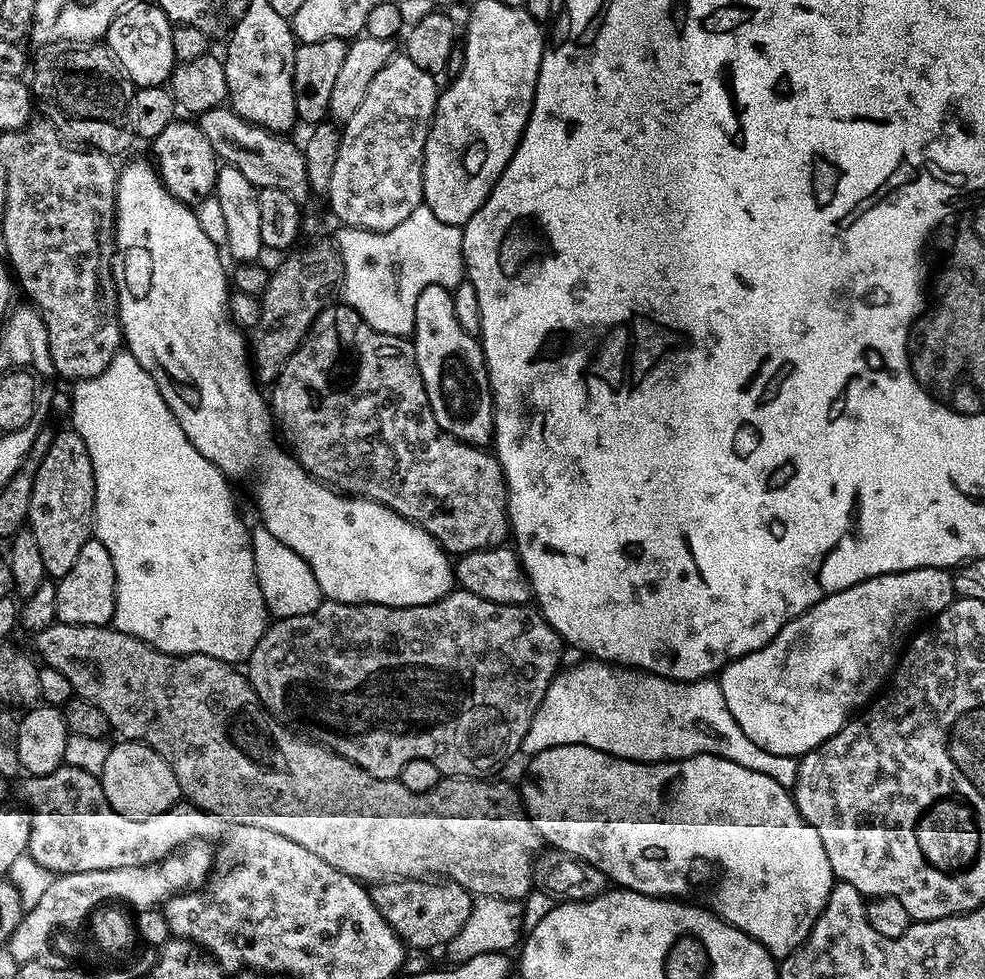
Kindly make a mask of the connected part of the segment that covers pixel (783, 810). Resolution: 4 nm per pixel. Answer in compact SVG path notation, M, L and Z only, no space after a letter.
M563 744L550 750L542 750L537 756L531 757L530 764L532 781L522 788L524 811L532 819L532 825L536 827L541 841L548 848L557 848L578 860L590 862L590 866L602 870L604 877L613 885L629 888L631 892L661 898L695 898L728 924L758 941L773 957L787 958L807 941L814 922L820 917L828 901L834 883L832 867L830 858L826 858L826 846L822 846L822 838L818 838L818 830L814 830L814 826L810 826L810 822L802 818L793 793L774 782L770 774L758 774L758 770L746 770L746 766L738 766L738 762L730 762L726 758L710 754L692 756L688 760L641 762L622 760L609 752L594 750L585 744Z

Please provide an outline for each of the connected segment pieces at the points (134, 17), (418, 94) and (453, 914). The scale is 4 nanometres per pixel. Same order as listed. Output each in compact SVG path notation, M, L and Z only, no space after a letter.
M155 2L129 3L123 12L112 19L106 43L136 88L158 88L171 81L172 69L178 63L172 41L173 27L167 14Z
M403 54L393 55L392 60L386 62L386 66L382 66L382 70L378 70L378 74L374 74L374 82L370 82L369 88L366 89L366 98L362 98L362 106L358 106L358 110L354 110L354 118L343 121L340 145L338 146L338 162L334 162L334 174L330 177L330 186L326 193L326 199L336 208L348 208L351 206L352 200L372 200L373 206L380 208L380 212L374 213L372 221L370 221L370 227L374 232L394 230L394 226L398 226L398 222L406 222L406 218L410 218L410 214L414 214L414 210L424 204L424 151L426 150L426 138L430 134L430 126L436 113L436 99L441 94L441 89L436 88L436 80L437 77L433 73L421 70L419 66L414 66L414 62L410 62L408 56Z
M431 879L422 880L397 880L386 884L375 885L371 889L372 901L386 918L386 922L396 931L397 936L404 941L405 945L412 950L433 950L439 944L451 945L452 939L460 933L462 926L466 926L466 918L470 918L472 901L474 899L471 892L466 891L462 886L458 886L453 880L443 882L433 882Z

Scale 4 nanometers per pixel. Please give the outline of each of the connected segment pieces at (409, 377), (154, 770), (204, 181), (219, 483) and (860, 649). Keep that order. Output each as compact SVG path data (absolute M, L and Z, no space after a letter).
M343 302L329 303L321 310L312 332L315 335L309 334L290 354L270 388L270 407L279 435L284 435L283 443L298 463L315 480L343 495L365 497L413 520L449 554L501 547L510 536L508 487L502 466L491 451L459 440L438 426L411 339L382 334L358 322L356 311Z
M139 742L113 743L106 754L106 766L98 774L104 793L114 810L127 816L158 815L167 808L177 807L178 789L174 770L154 752L149 744Z
M183 118L173 120L166 130L162 130L162 134L151 140L150 148L151 159L161 182L178 202L195 206L215 193L218 157L214 146L210 146L210 141L206 139L206 134L202 134L199 123L187 124Z
M121 350L116 353L110 366L102 370L102 374L77 380L73 388L76 389L72 392L71 427L82 438L82 442L86 442L86 450L90 454L90 462L94 470L96 483L94 536L95 539L100 539L101 546L105 548L101 549L110 561L111 575L116 575L116 585L114 585L116 612L112 616L112 624L117 630L138 637L142 642L154 646L159 652L171 652L173 656L206 654L210 658L218 658L236 666L247 661L252 655L254 646L258 646L262 634L268 629L270 616L275 619L301 616L312 613L323 603L324 597L317 579L300 555L294 554L294 550L284 546L261 524L253 530L252 540L248 537L248 528L236 513L236 504L232 501L231 490L228 489L229 481L223 472L219 472L206 458L202 458L198 450L194 450L190 438L186 438L182 426L178 426L174 414L166 406L154 378L150 378L150 374L146 374L146 370L138 366L138 358L134 358L126 350Z
M915 568L905 572L871 576L870 579L858 582L846 590L824 596L813 608L788 620L786 626L782 626L782 630L778 630L778 634L770 642L766 642L766 646L745 656L739 656L738 659L732 660L726 667L720 669L718 679L722 686L722 698L726 698L726 706L729 708L730 714L734 714L734 722L738 722L738 726L742 726L742 731L745 732L746 738L750 738L750 742L758 742L758 746L762 746L762 750L766 750L770 754L799 758L808 752L813 752L834 734L838 734L838 730L844 728L850 717L859 713L885 687L886 681L891 677L902 655L906 641L917 631L918 626L923 625L929 618L934 618L942 610L946 610L946 606L950 606L953 600L957 599L952 577L953 573L947 568Z

